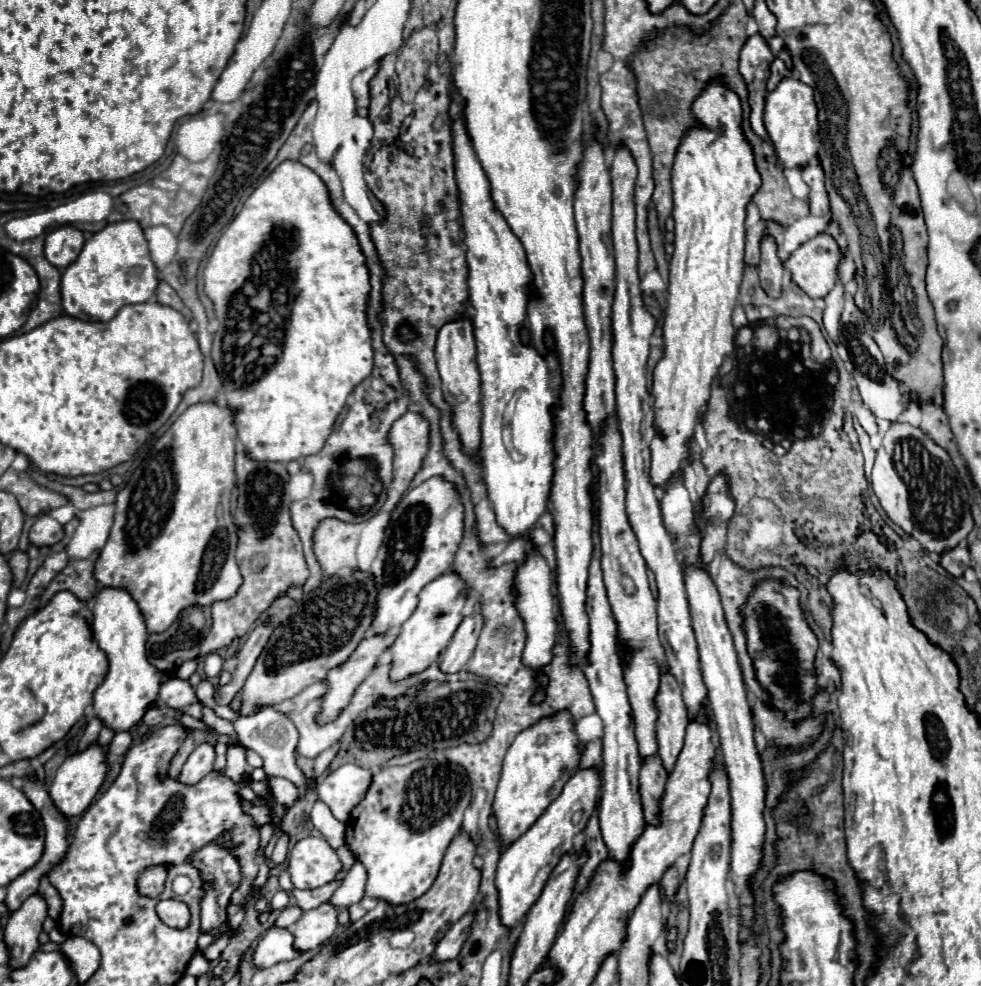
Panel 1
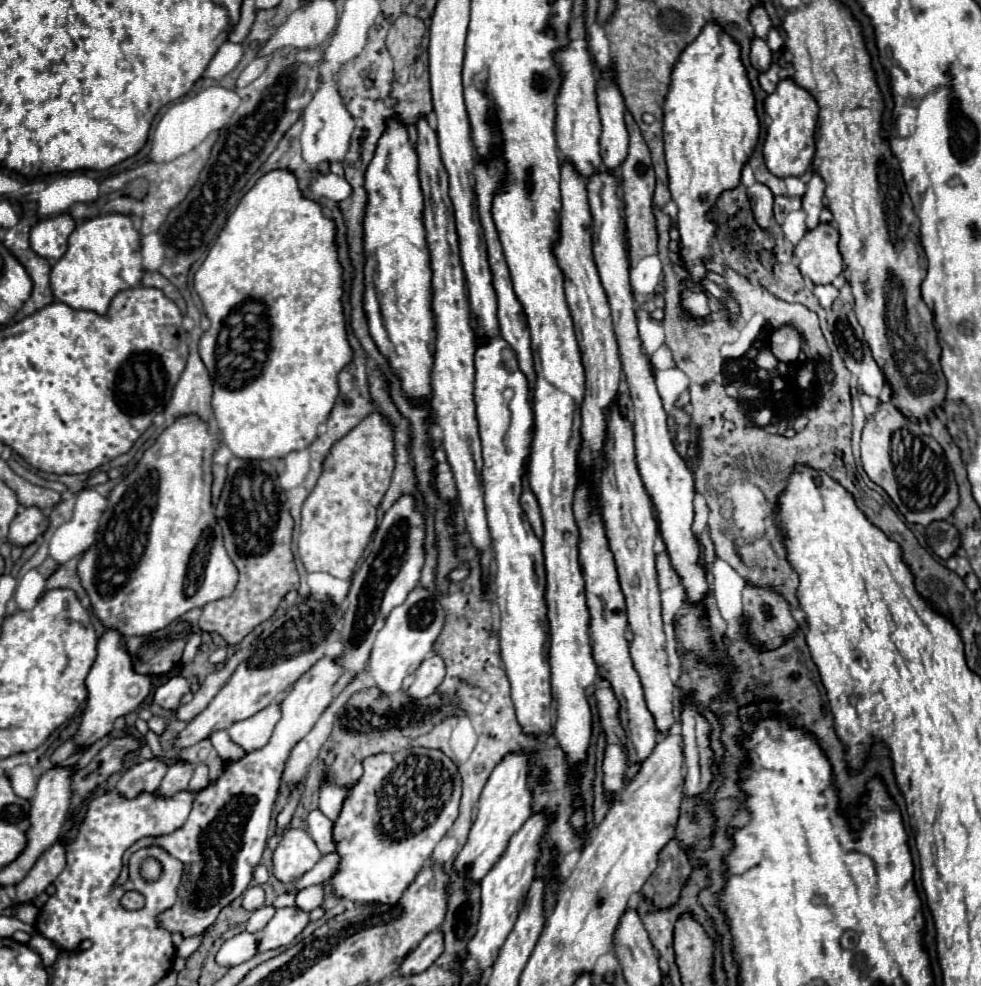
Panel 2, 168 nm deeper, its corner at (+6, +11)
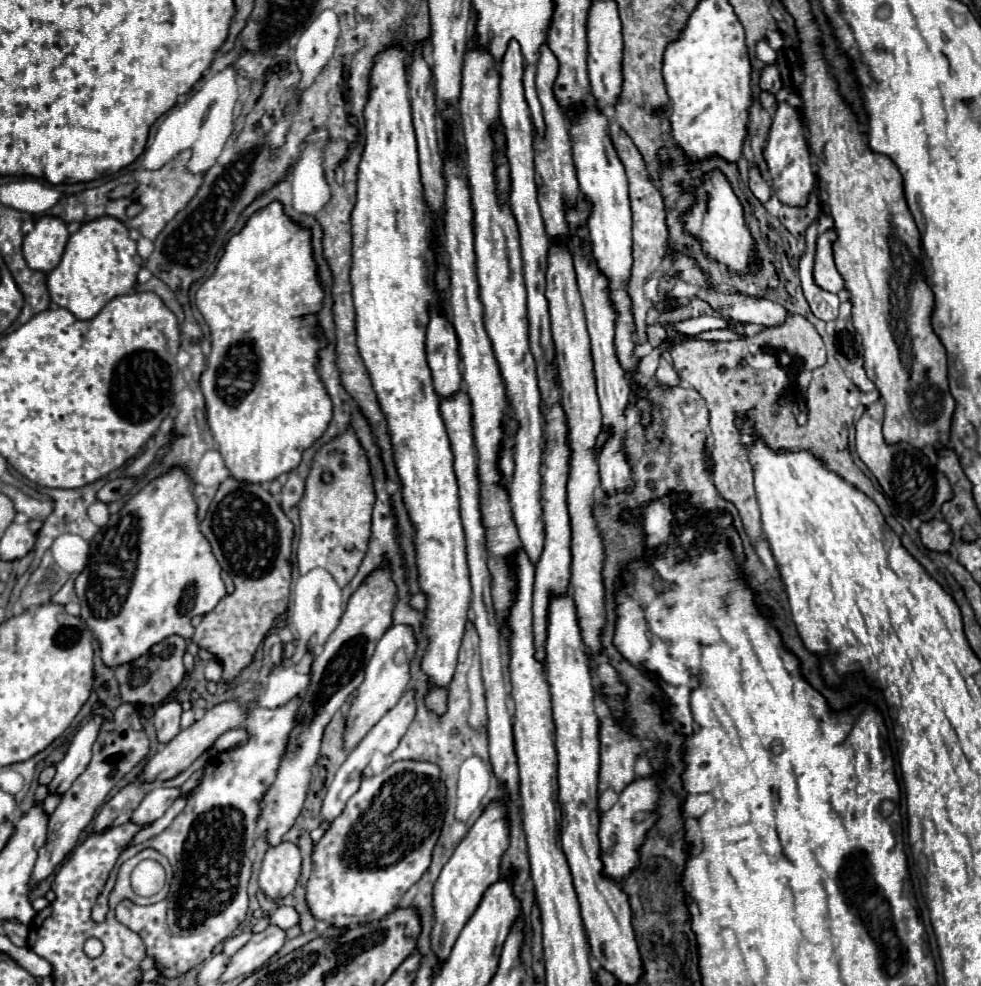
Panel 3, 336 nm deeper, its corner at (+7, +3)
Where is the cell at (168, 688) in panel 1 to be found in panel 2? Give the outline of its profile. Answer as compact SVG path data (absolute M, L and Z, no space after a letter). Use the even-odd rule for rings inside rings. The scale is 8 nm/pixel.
M176 675L176 677L170 677L164 685L160 685L154 693L154 701L162 707L162 709L168 709L168 711L176 711L180 707L180 699L190 691L190 683L182 677L182 675Z

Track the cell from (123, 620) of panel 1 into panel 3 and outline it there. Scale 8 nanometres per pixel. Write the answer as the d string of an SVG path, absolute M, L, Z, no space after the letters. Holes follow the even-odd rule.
M93 715L89 719L89 723L77 731L77 735L73 737L73 741L69 745L65 759L57 763L57 773L55 773L53 781L49 783L49 791L65 793L71 787L71 783L87 769L87 765L91 761L91 747L95 743L95 739L99 737L103 721L105 721L103 715Z

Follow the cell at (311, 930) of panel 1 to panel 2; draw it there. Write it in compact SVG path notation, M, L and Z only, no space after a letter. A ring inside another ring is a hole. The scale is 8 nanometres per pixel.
M284 907L274 913L274 917L266 923L266 927L258 935L256 949L264 953L268 949L286 947L294 941L294 937L308 925L308 913L296 907Z

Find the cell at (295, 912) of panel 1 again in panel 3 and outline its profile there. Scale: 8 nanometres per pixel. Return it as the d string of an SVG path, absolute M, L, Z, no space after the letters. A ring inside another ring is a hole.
M243 931L243 933L239 933L239 935L235 935L235 937L229 937L227 941L225 941L225 945L223 945L223 953L225 955L235 955L249 939L253 937L253 933L251 931Z

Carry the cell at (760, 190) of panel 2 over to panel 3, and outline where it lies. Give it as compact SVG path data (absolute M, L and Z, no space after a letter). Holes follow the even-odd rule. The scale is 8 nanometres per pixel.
M755 167L749 171L749 189L753 191L753 195L755 195L761 203L767 203L769 197L771 197L771 187L769 187L769 183L761 177L759 169L755 169Z

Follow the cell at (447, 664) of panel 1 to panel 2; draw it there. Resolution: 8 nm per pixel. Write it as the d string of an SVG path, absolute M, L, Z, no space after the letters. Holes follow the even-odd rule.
M430 655L422 661L422 665L416 671L414 683L406 689L406 695L410 699L422 699L436 691L436 687L442 683L446 675L446 667L438 655Z

